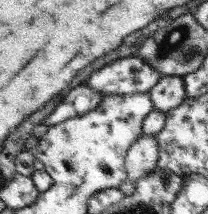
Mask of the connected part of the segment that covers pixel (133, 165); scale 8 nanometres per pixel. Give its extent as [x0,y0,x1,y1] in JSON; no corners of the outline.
[127,135,159,183]

